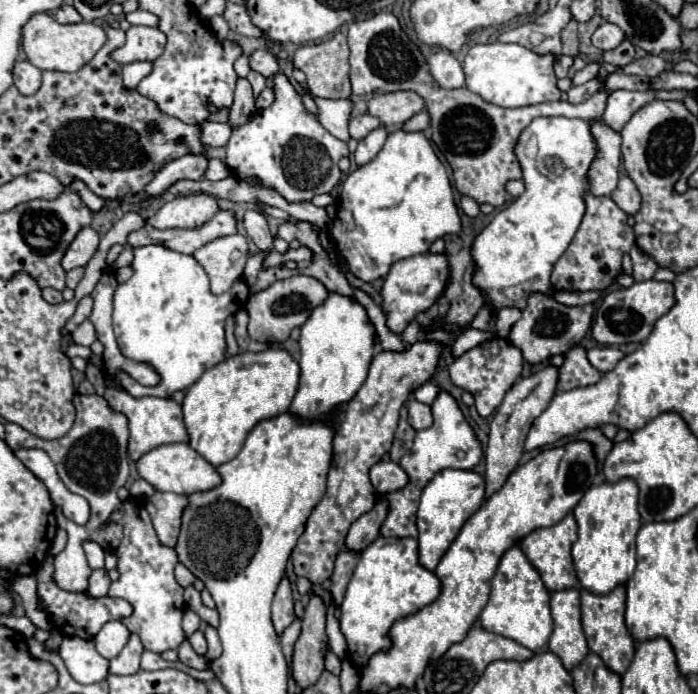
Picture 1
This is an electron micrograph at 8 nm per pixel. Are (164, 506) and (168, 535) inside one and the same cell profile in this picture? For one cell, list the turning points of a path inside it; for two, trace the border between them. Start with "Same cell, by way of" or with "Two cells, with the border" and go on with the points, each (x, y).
Same cell, by way of (165, 521)

